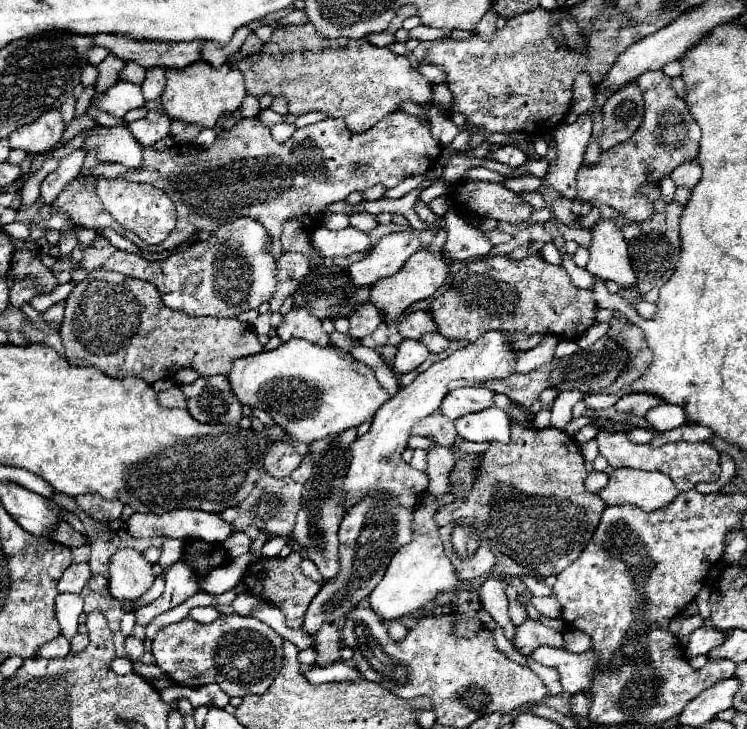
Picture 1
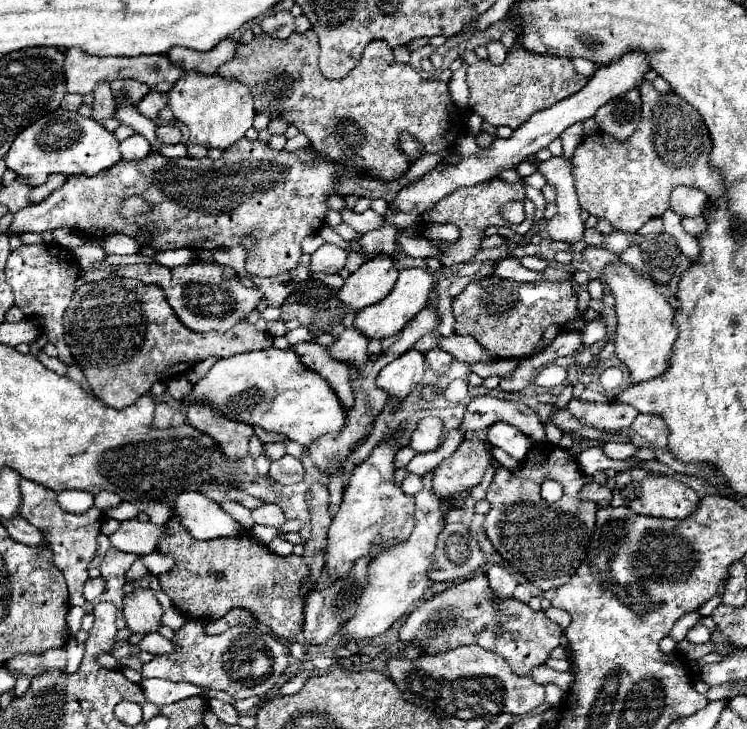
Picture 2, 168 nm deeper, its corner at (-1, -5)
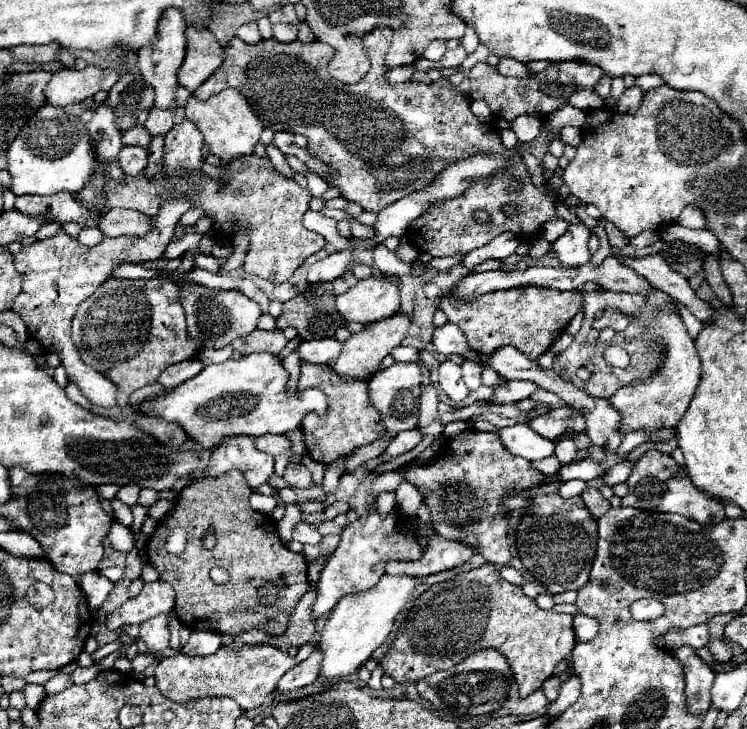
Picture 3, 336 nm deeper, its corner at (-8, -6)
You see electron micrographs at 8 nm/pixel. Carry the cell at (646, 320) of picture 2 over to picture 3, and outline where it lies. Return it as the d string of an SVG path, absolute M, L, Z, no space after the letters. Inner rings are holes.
M662 312L656 316L656 322L652 324L648 338L664 338L666 342L666 360L658 370L658 376L646 382L636 382L630 386L620 388L612 398L610 404L620 412L620 432L636 432L644 430L650 434L652 442L660 442L658 430L660 428L676 428L680 418L686 414L690 400L698 388L700 382L700 358L694 346L694 340L688 336L682 318L676 312Z

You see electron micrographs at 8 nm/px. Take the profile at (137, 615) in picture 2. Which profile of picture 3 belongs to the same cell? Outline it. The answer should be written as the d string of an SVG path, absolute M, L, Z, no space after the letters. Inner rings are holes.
M168 614L154 616L140 624L140 640L148 646L148 652L158 660L176 656L180 650L170 648L170 630L168 630Z

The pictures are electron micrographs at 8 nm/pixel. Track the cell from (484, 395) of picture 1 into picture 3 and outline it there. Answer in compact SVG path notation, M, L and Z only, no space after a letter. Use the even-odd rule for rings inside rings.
M562 406L556 410L550 410L534 420L528 422L540 436L556 440L568 432L584 432L586 430L586 420L580 410L572 406Z

